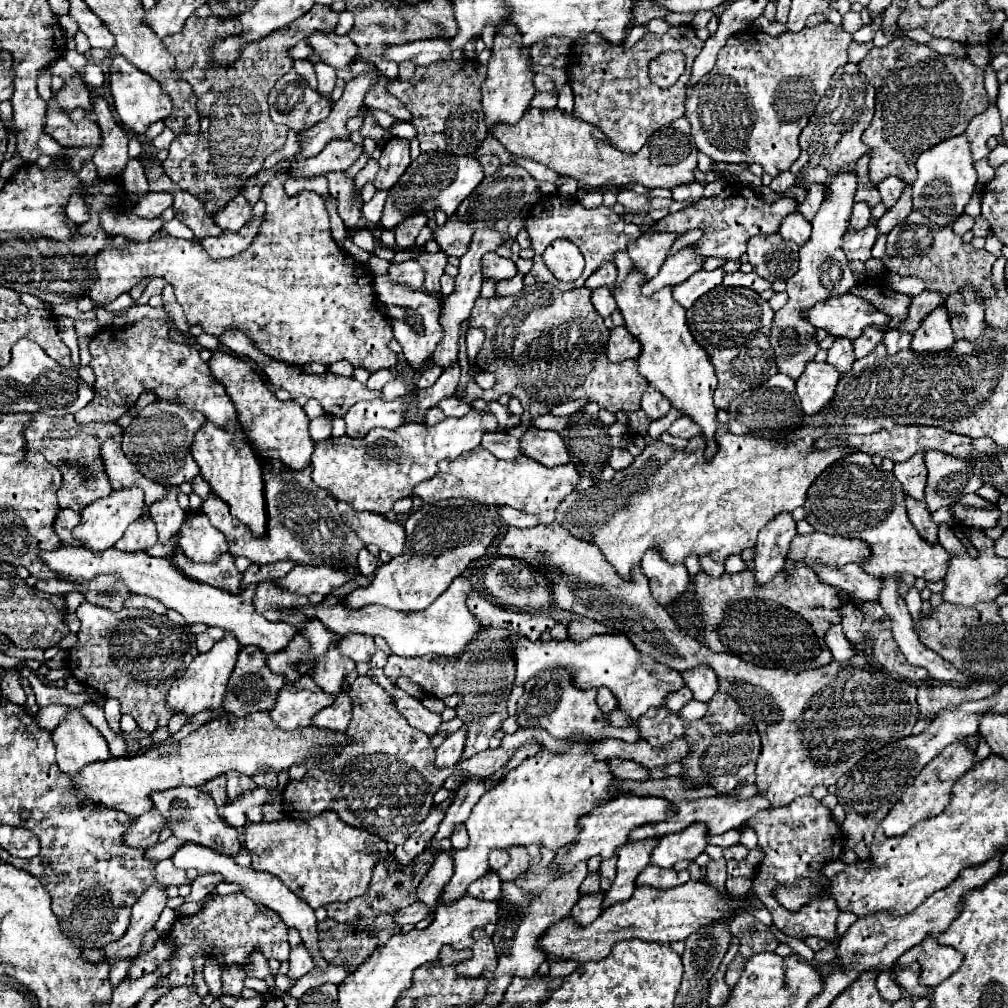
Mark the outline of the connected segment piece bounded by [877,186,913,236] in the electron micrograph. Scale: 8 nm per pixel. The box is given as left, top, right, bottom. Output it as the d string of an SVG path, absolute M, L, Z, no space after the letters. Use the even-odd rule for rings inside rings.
M907 186L905 192L903 192L903 196L897 200L897 204L893 208L889 208L877 220L877 232L879 232L879 236L887 236L897 224L905 222L905 218L909 216L911 210L913 210L913 206L911 206L911 186Z

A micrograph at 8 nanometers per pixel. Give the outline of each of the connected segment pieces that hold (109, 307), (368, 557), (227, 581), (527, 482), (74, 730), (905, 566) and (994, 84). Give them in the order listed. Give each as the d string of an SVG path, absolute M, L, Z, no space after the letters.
M123 293L113 302L104 305L104 309L108 312L118 312L134 305L135 300L128 293Z
M363 548L363 550L359 552L359 570L361 570L363 574L367 574L367 576L373 576L375 570L377 570L377 566L379 566L379 560L377 560L367 548Z
M179 550L173 556L173 562L181 568L183 574L191 576L193 580L211 584L215 588L239 594L239 580L241 572L235 568L235 558L231 554L223 554L215 564L195 564L189 562Z
M479 446L477 450L465 452L465 462L439 462L439 472L419 484L413 494L421 496L427 504L449 498L465 498L487 506L511 506L525 514L537 516L541 524L551 524L555 520L557 504L575 490L579 480L581 474L573 462L555 468L547 468L527 456L507 462L495 458L489 450Z
M71 708L67 718L53 730L57 746L57 766L69 778L75 778L89 762L109 760L107 740L93 728L77 708Z
M857 450L845 456L837 464L831 464L815 484L811 484L805 502L805 520L821 532L841 534L847 538L859 538L867 542L869 556L859 562L859 566L877 578L887 578L895 574L913 574L927 582L943 580L951 554L947 554L939 544L925 542L913 524L909 522L905 510L905 494L901 484L895 480L893 472L885 472L871 462L871 456Z
M987 68L985 70L985 90L987 90L987 98L991 104L997 100L997 88L999 88L999 82L995 78L995 72Z

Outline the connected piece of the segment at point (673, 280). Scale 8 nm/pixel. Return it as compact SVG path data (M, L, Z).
M683 248L681 252L677 252L675 256L669 256L663 262L663 266L661 266L661 270L659 270L659 274L655 278L643 282L641 292L645 296L651 296L653 292L657 292L657 290L661 290L665 286L681 284L691 274L701 270L701 262L703 262L703 256L697 256L689 248Z

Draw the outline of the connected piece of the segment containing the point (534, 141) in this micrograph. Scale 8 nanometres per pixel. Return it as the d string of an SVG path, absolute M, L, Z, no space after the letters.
M527 110L523 120L517 124L499 124L493 128L493 136L515 156L531 158L545 164L565 178L575 178L589 188L605 186L625 186L641 184L647 188L667 188L673 190L679 184L689 184L695 180L697 170L697 148L691 136L687 136L687 118L677 118L675 122L663 126L655 132L647 144L637 154L627 154L611 146L607 136L593 124L587 124L575 116L565 116L555 110Z

